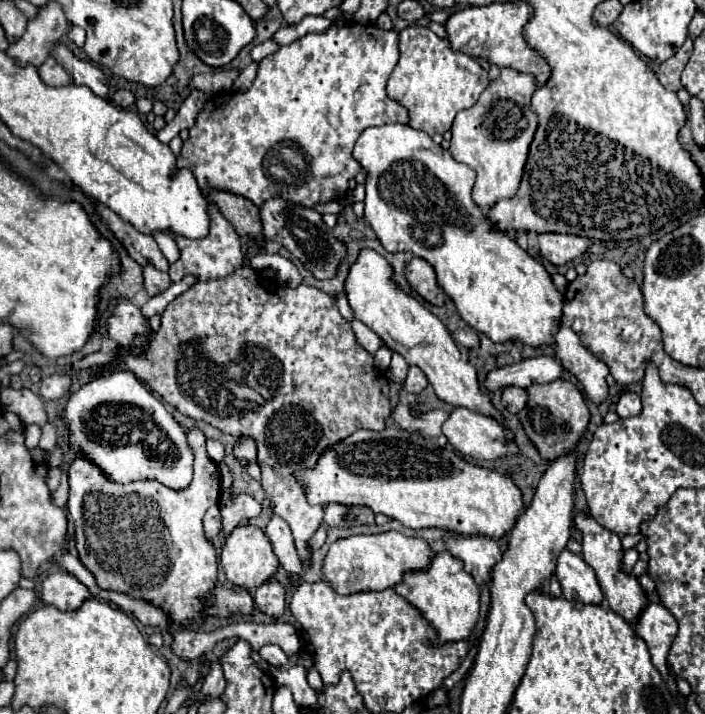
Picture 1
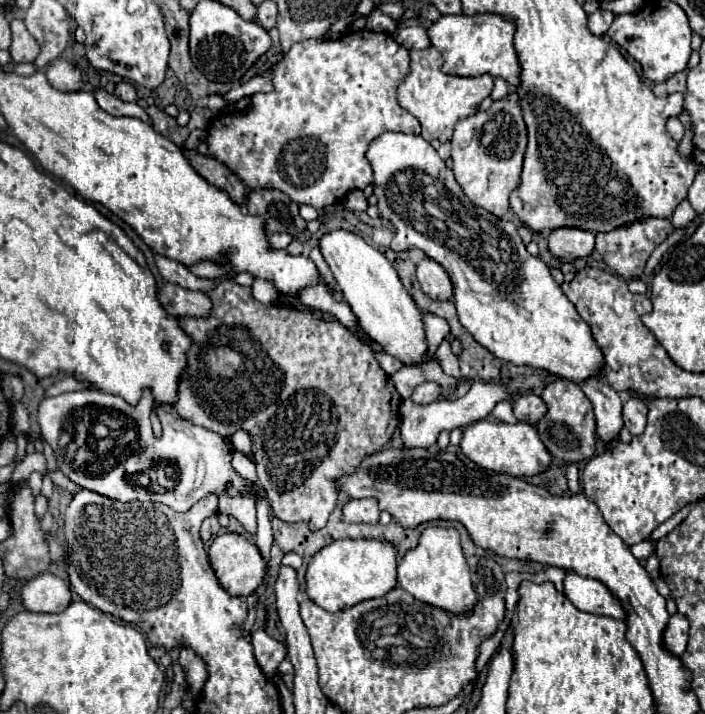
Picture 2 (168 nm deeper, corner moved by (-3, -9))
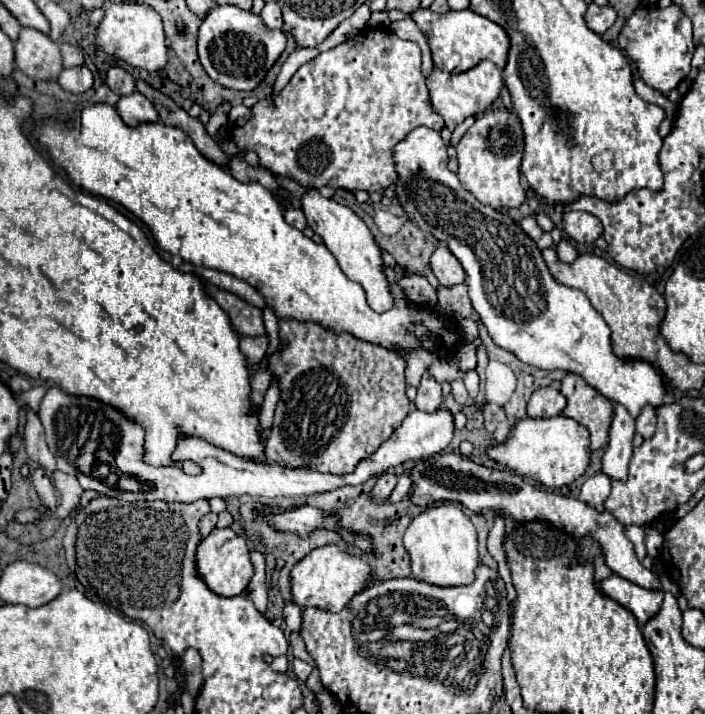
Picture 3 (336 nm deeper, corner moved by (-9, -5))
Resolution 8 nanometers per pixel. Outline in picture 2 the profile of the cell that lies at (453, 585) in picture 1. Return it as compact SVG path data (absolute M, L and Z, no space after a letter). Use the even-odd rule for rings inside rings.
M428 526L422 530L418 544L410 548L398 564L398 586L408 590L414 598L452 610L454 614L466 614L480 600L480 596L472 590L470 568L462 552L460 534L446 526Z

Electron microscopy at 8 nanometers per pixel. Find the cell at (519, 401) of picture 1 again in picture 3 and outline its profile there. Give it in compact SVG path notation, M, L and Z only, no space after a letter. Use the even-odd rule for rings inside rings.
M538 388L530 400L528 400L528 416L530 418L550 418L550 416L558 416L562 414L566 406L566 398L554 390L554 388Z

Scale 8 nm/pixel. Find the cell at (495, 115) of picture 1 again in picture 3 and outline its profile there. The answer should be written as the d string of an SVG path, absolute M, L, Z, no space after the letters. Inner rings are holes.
M500 108L496 112L488 110L482 116L478 116L474 126L458 142L456 150L458 150L458 178L462 186L468 192L472 192L482 204L502 210L518 208L526 200L526 194L520 186L520 162L524 150L522 124L512 110L506 108Z

